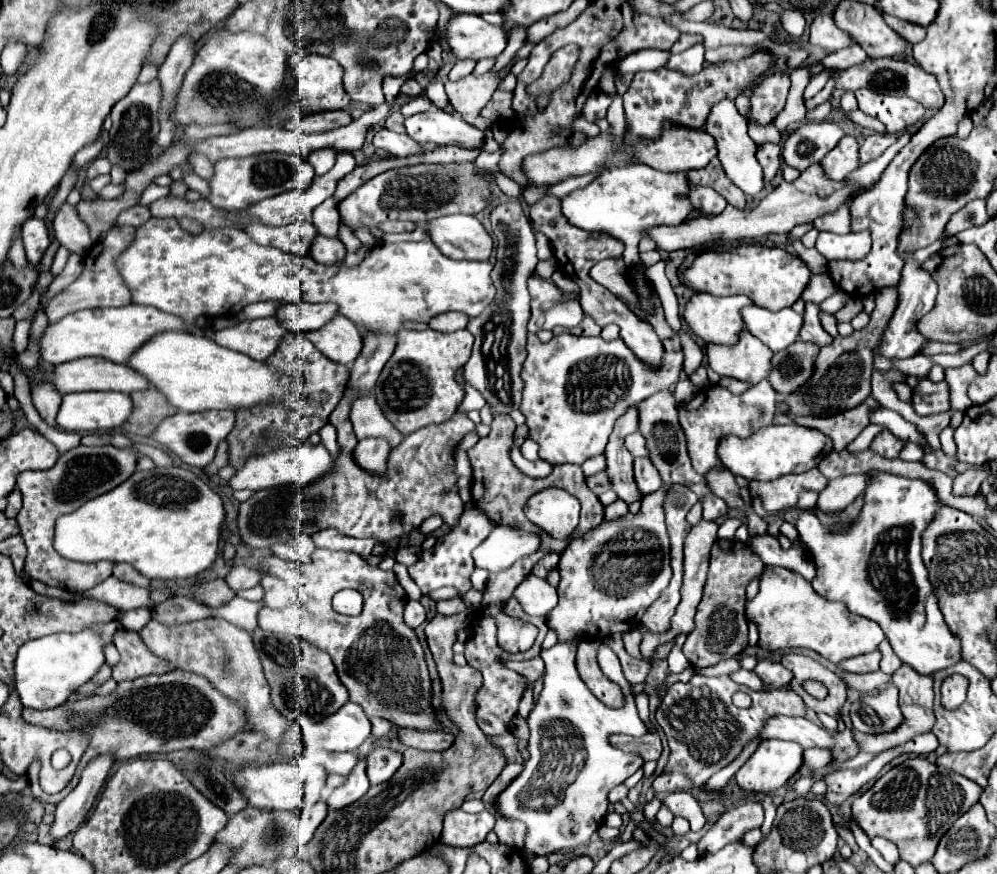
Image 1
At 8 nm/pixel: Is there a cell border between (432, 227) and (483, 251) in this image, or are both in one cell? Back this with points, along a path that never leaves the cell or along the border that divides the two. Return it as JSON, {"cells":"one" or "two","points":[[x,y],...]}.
{"cells":"one","points":[[456,239]]}

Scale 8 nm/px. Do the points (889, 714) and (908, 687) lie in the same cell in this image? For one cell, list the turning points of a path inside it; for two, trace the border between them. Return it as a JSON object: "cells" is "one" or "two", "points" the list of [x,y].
{"cells":"two","points":[[854,731],[859,731],[864,735],[879,735],[893,733],[899,728],[904,722],[904,716],[900,709],[899,689],[893,685]]}

